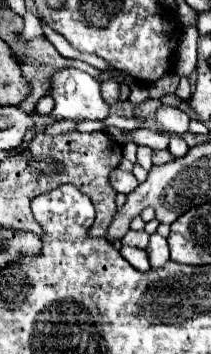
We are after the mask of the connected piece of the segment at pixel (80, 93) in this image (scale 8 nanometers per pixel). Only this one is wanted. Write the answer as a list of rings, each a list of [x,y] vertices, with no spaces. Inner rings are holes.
[[[62,68],[60,72],[54,74],[52,80],[52,90],[50,90],[52,98],[56,100],[56,108],[52,114],[48,114],[50,122],[56,120],[104,120],[108,118],[110,106],[102,100],[100,94],[100,84],[86,72],[76,70],[76,68]]]

